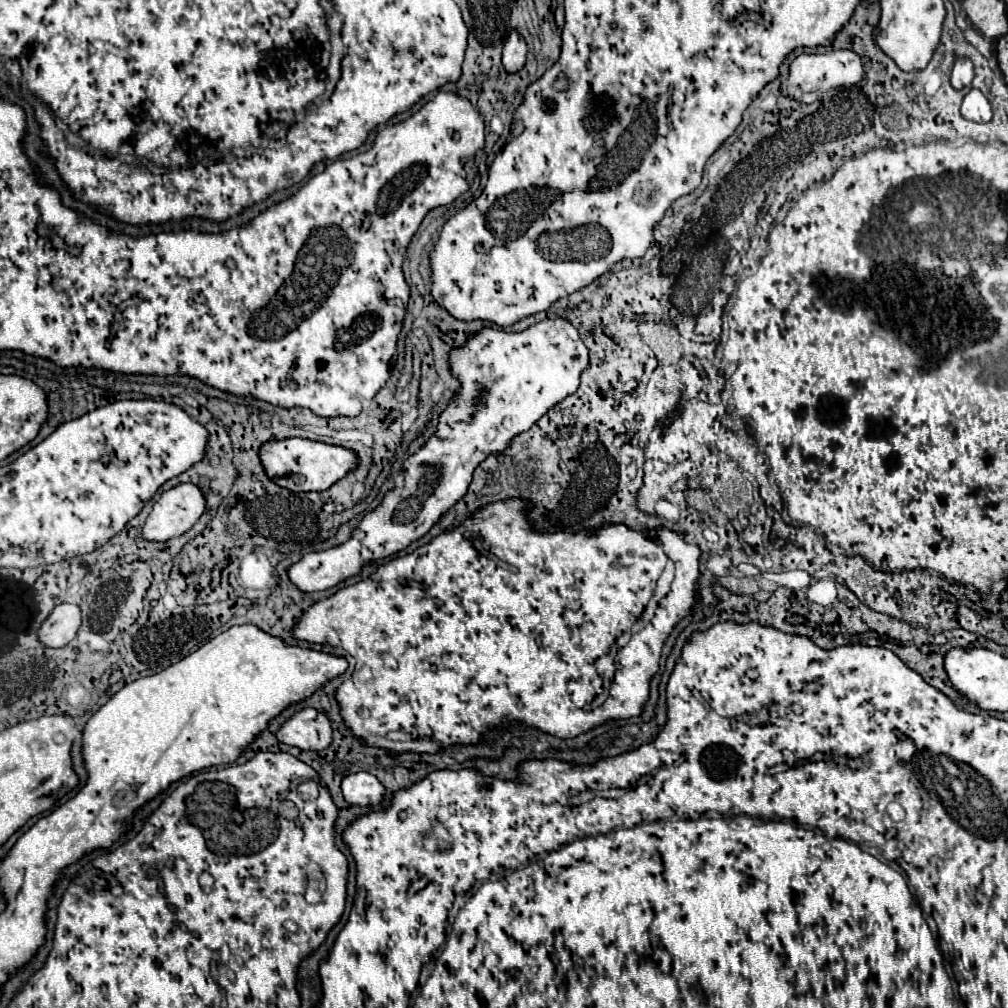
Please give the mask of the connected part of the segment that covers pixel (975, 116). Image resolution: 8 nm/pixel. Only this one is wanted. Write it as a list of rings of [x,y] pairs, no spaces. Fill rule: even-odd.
[[[970,88],[966,92],[964,102],[962,102],[962,116],[972,122],[990,122],[992,120],[992,108],[980,90]]]

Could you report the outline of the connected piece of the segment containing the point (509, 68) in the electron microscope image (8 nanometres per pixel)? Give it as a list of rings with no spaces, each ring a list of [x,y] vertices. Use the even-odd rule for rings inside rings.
[[[518,32],[510,34],[510,38],[506,40],[506,46],[504,46],[504,54],[502,54],[504,70],[510,74],[522,70],[522,66],[526,64],[526,52],[528,52],[528,48],[526,48],[524,38]]]

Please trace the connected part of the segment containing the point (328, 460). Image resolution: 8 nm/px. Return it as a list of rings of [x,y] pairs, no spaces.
[[[286,438],[278,442],[266,442],[266,446],[262,446],[262,466],[266,474],[282,488],[292,492],[322,492],[356,470],[358,454],[336,444],[314,442],[306,438]]]

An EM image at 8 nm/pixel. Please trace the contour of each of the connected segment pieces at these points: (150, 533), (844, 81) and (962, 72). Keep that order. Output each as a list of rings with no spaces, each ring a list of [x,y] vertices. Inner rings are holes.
[[[178,484],[162,492],[154,504],[144,528],[142,538],[164,542],[188,532],[206,510],[206,496],[196,484]]]
[[[832,50],[826,54],[800,54],[790,66],[790,76],[782,84],[782,92],[798,102],[812,104],[828,90],[834,90],[840,86],[846,86],[846,88],[858,86],[862,80],[864,80],[864,64],[854,50]]]
[[[958,58],[952,68],[952,86],[956,90],[970,88],[972,78],[974,78],[974,64],[968,58]]]

